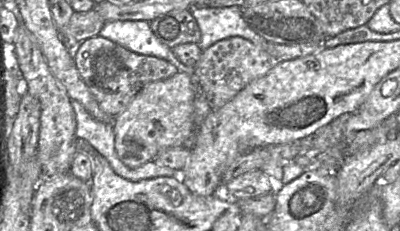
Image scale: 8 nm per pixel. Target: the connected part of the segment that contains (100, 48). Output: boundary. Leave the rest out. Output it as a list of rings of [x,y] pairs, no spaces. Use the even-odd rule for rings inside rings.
[[[100,35],[80,42],[73,50],[73,58],[80,77],[111,118],[120,114],[147,83],[178,73],[178,69],[165,59],[132,52]]]

